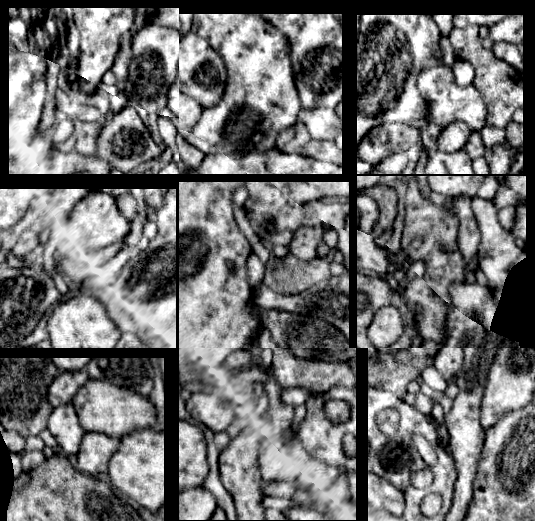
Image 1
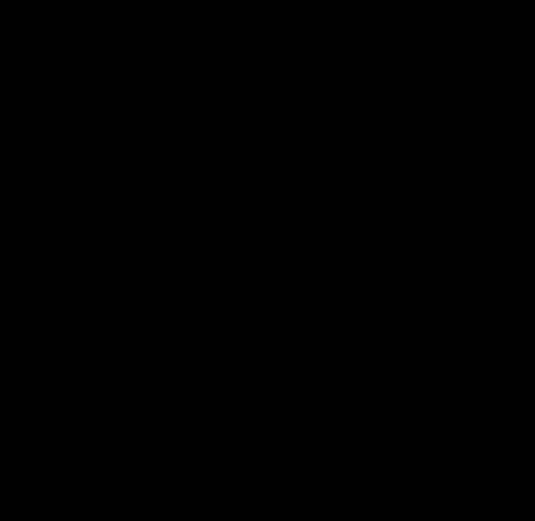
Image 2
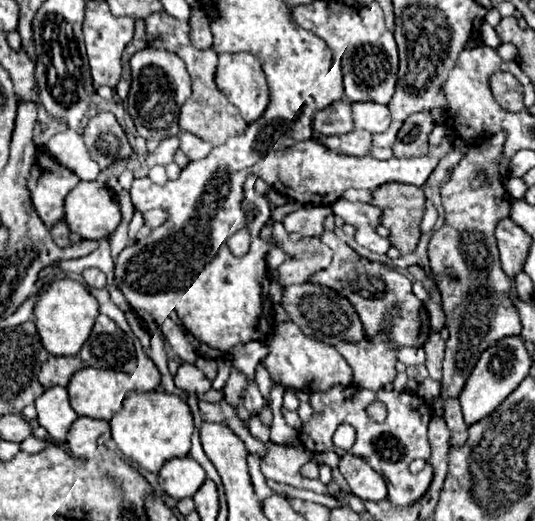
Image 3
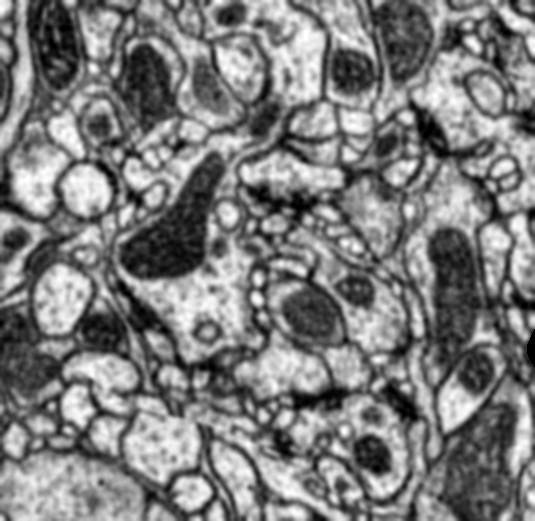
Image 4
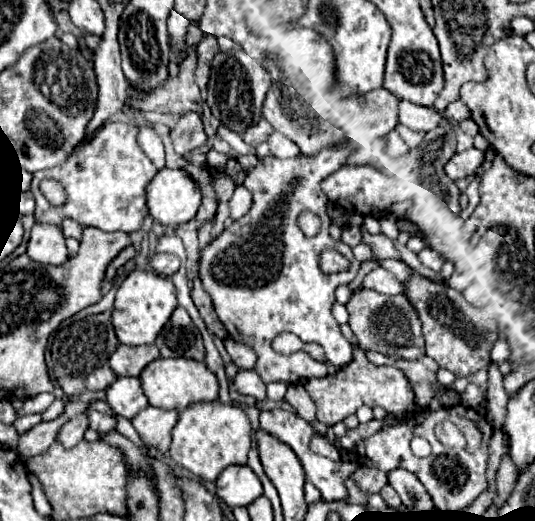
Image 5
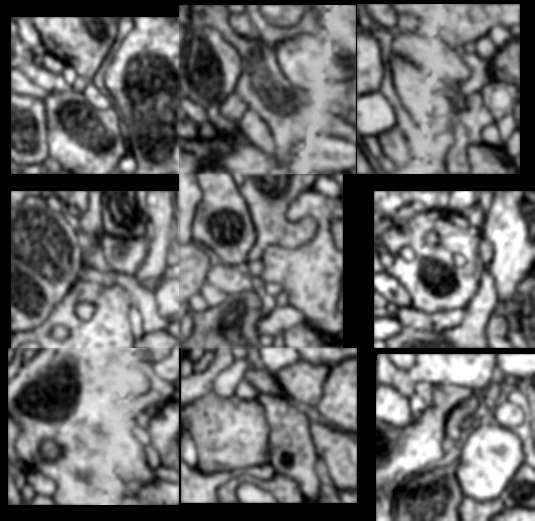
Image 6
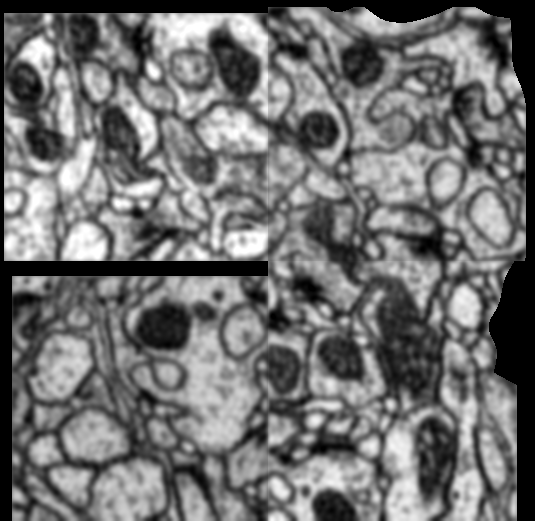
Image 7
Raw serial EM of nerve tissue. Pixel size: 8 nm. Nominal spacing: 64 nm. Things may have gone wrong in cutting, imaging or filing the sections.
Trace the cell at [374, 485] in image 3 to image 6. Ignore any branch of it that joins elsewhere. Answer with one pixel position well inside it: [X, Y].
[396, 293]

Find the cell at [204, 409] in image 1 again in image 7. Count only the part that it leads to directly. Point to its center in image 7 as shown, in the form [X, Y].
[160, 434]

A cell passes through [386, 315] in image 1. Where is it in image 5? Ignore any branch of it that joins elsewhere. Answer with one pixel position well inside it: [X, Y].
[422, 374]

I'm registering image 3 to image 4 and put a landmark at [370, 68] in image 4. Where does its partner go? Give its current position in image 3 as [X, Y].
[390, 64]

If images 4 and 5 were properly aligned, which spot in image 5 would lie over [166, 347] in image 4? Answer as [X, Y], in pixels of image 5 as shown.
[244, 358]

